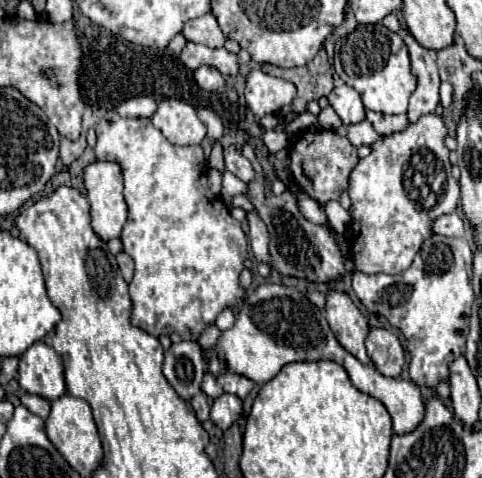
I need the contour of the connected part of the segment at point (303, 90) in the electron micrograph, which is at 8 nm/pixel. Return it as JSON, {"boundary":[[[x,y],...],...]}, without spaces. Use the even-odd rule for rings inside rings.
{"boundary":[[[323,47],[315,55],[315,59],[311,63],[307,63],[305,67],[281,69],[271,63],[265,63],[261,67],[261,71],[269,73],[273,77],[287,79],[297,87],[297,97],[293,99],[293,103],[287,105],[285,109],[277,111],[277,115],[287,115],[291,111],[301,115],[307,111],[309,101],[315,101],[323,95],[329,95],[333,89],[333,73],[331,73],[331,65],[329,65],[329,59],[327,59],[327,53]]]}

